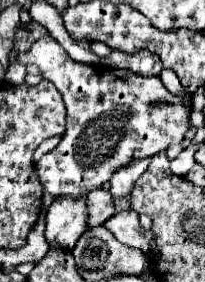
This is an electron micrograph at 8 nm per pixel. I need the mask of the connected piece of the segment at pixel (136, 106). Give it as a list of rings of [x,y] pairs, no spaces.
[[[51,35],[39,39],[31,47],[31,51],[19,53],[16,60],[23,65],[35,63],[41,69],[41,75],[51,81],[63,95],[67,107],[67,127],[61,137],[61,143],[51,153],[43,155],[43,159],[35,167],[43,189],[57,197],[81,197],[93,189],[103,187],[105,183],[109,183],[111,175],[117,169],[127,167],[137,159],[153,157],[155,153],[165,151],[165,147],[171,143],[181,143],[189,129],[189,103],[171,95],[159,77],[141,77],[127,69],[107,69],[99,65],[77,63]]]

